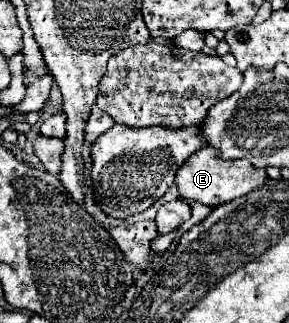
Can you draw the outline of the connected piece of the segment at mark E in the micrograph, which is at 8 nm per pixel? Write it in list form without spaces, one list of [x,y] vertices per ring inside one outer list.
[[[200,149],[184,161],[184,165],[176,173],[176,185],[182,197],[188,201],[200,201],[204,205],[216,207],[222,203],[228,203],[236,197],[242,197],[244,193],[250,193],[252,189],[264,185],[266,171],[254,167],[250,161],[244,159],[232,159],[232,161],[220,161],[218,157],[212,157],[212,149]]]

